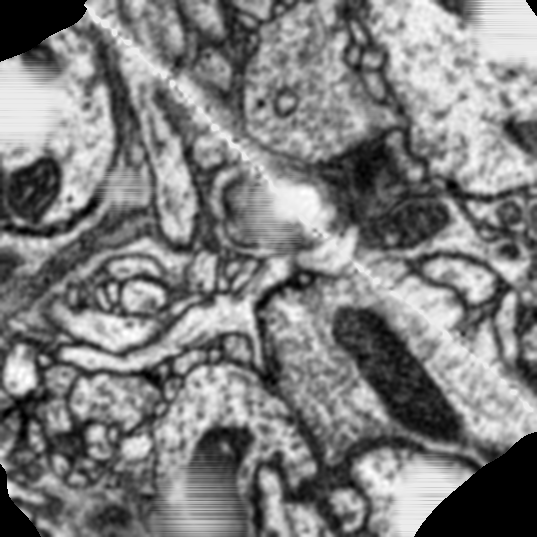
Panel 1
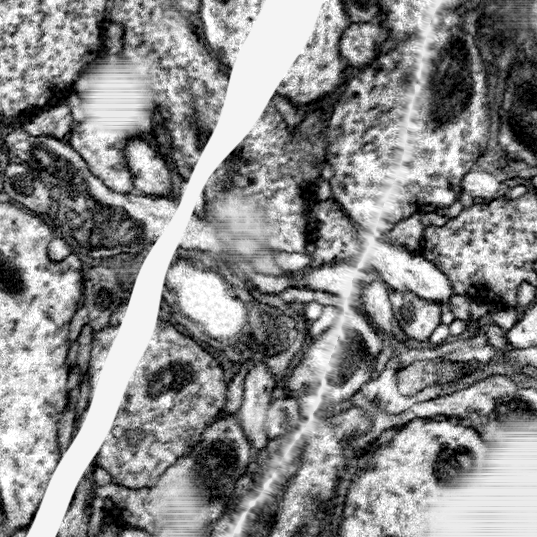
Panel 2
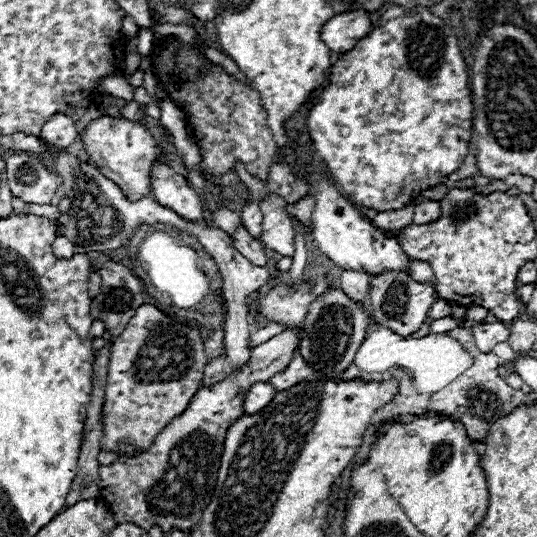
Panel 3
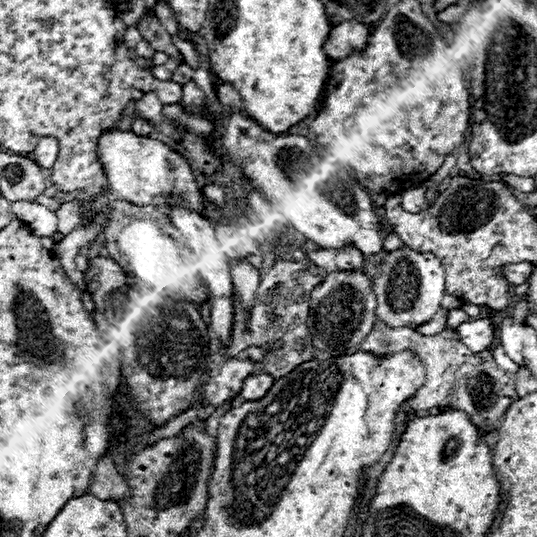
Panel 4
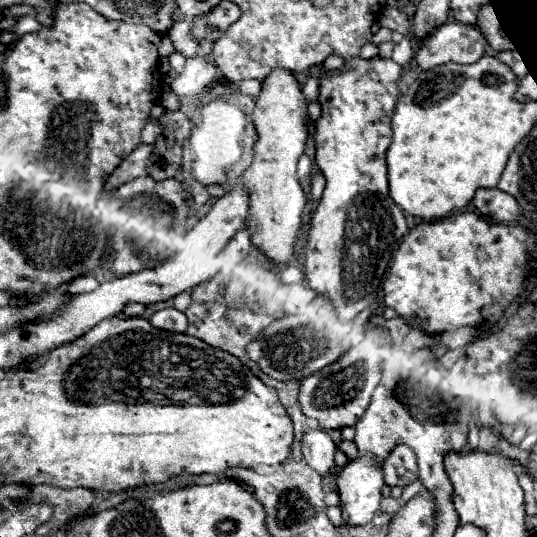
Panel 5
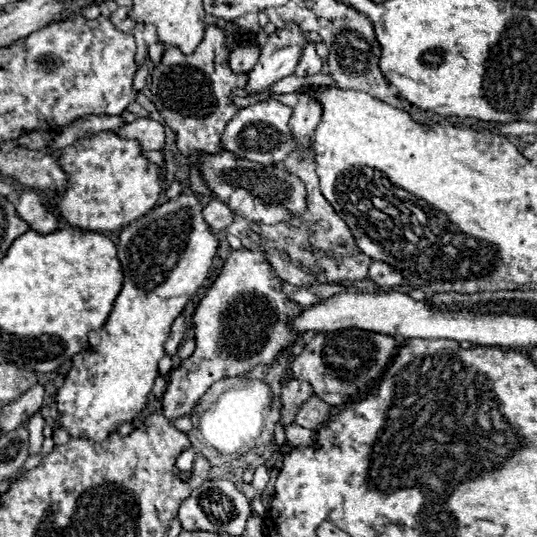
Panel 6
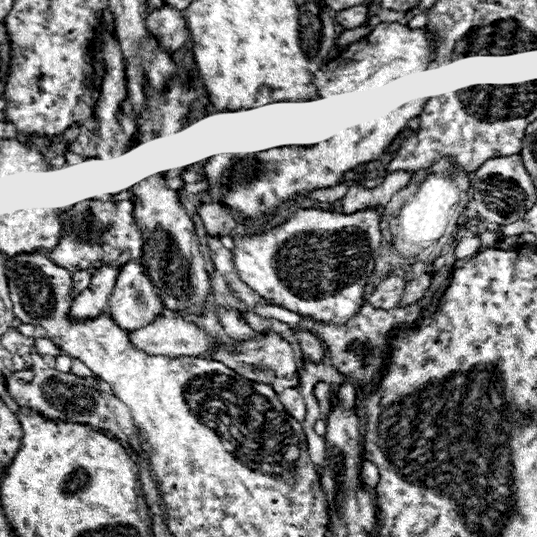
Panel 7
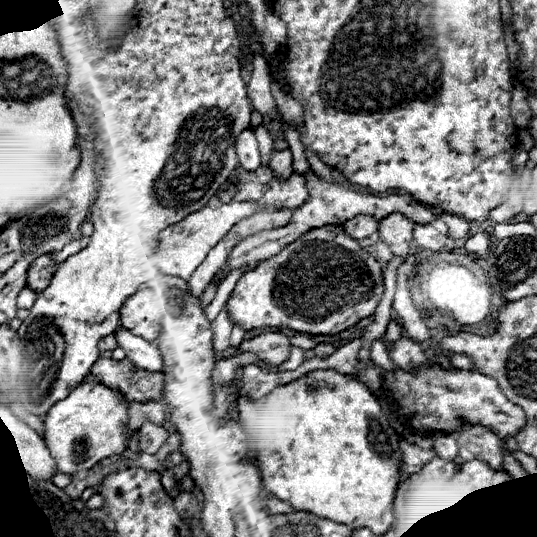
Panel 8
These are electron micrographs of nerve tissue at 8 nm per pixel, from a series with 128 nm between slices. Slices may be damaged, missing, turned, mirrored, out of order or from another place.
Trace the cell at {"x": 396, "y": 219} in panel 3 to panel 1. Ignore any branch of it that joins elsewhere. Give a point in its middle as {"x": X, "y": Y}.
{"x": 191, "y": 358}

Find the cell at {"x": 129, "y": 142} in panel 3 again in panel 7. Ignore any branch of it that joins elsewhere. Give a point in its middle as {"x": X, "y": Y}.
{"x": 318, "y": 267}

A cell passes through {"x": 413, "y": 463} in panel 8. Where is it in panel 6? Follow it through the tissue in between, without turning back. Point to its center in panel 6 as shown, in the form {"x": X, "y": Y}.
{"x": 11, "y": 416}

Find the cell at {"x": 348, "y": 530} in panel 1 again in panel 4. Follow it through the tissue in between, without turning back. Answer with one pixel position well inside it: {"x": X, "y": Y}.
{"x": 345, "y": 39}

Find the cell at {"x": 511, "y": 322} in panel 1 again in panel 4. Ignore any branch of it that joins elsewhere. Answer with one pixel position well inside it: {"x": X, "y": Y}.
{"x": 47, "y": 149}

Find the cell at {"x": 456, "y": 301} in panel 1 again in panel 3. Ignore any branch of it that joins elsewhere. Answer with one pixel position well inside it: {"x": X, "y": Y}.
{"x": 169, "y": 189}

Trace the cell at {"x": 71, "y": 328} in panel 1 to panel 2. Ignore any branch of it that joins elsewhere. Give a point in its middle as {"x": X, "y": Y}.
{"x": 401, "y": 270}

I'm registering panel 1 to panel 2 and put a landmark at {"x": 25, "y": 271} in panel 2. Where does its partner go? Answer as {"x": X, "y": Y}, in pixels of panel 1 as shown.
{"x": 464, "y": 141}

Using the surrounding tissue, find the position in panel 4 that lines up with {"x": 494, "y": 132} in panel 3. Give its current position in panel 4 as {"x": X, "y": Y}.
{"x": 499, "y": 127}

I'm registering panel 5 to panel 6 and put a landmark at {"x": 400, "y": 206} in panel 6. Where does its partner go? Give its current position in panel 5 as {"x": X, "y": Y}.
{"x": 186, "y": 387}

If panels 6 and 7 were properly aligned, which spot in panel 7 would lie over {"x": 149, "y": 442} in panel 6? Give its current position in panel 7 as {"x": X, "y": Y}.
{"x": 425, "y": 141}

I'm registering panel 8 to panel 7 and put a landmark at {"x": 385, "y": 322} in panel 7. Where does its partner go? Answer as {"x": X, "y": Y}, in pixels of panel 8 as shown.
{"x": 361, "y": 192}

